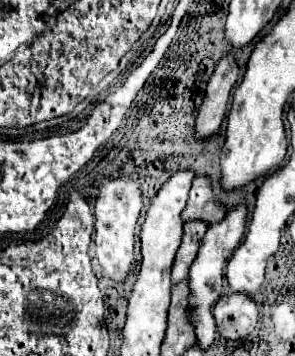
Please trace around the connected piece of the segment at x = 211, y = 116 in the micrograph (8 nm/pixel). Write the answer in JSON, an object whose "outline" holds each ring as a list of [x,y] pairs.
{"outline":[[[227,54],[225,58],[221,58],[221,62],[217,64],[217,68],[207,84],[203,104],[201,104],[197,120],[195,120],[195,138],[197,140],[207,140],[219,132],[219,126],[227,112],[229,94],[237,82],[237,76],[239,76],[239,68],[237,68],[233,56]]]}

